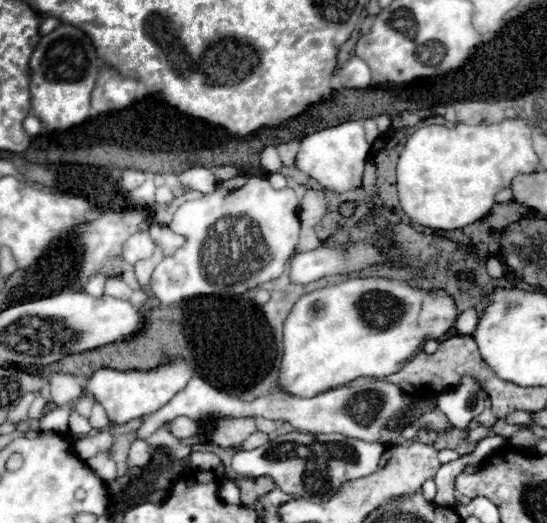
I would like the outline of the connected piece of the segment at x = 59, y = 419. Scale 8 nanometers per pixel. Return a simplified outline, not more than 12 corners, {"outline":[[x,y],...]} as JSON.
{"outline":[[74,404],[60,406],[40,420],[42,432],[64,434]]}

